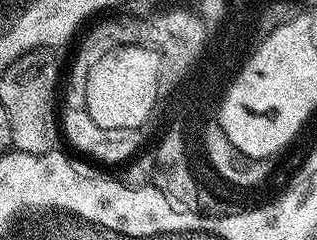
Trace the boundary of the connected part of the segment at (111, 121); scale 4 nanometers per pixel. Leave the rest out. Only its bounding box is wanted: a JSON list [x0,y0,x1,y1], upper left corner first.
[88,44,158,132]

